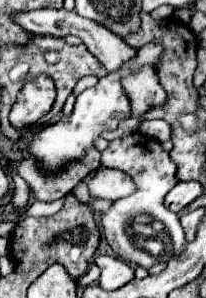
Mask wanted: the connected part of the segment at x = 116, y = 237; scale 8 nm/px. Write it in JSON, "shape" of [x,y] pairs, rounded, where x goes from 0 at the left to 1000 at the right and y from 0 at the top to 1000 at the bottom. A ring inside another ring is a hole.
{"shape":[[[641,450],[641,456],[612,456],[612,463],[583,463],[583,470],[544,470],[534,490],[495,510],[495,550],[524,557],[524,564],[573,564],[573,570],[602,570],[612,584],[631,584],[660,611],[660,644],[641,658],[612,658],[612,664],[583,664],[544,685],[544,698],[495,725],[495,765],[505,765],[505,785],[515,785],[515,805],[524,819],[544,826],[544,839],[602,872],[602,879],[631,879],[631,886],[660,886],[660,893],[689,893],[709,906],[728,906],[748,886],[767,879],[816,879],[825,866],[864,866],[893,839],[903,839],[903,792],[893,792],[893,772],[874,758],[874,738],[864,738],[864,718],[825,711],[806,691],[796,691],[796,658],[835,638],[835,624],[854,617],[854,550],[825,537],[816,510],[777,490],[767,470],[738,470],[699,450]],[[680,718],[718,718],[738,725],[738,738],[767,738],[796,752],[796,772],[816,779],[825,792],[825,819],[835,819],[835,839],[806,846],[806,852],[777,852],[777,859],[738,859],[728,846],[670,832],[650,819],[650,799],[631,792],[631,738],[650,738],[660,725]]]}

